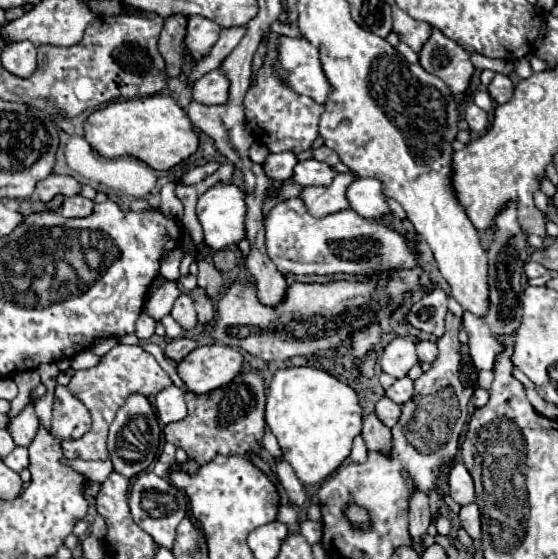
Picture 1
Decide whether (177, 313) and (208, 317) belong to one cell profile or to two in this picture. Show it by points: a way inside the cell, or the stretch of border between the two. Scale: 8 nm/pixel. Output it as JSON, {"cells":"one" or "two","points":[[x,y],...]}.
{"cells":"two","points":[[189,293],[194,298],[198,324]]}

